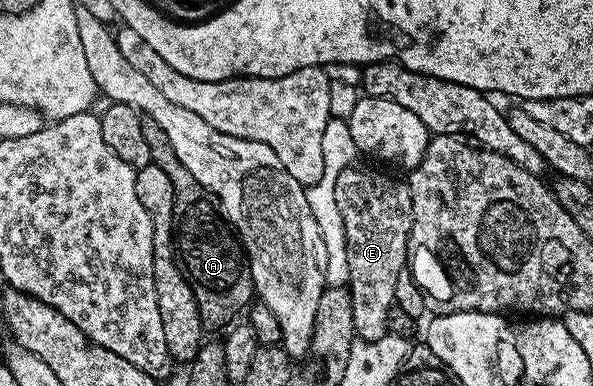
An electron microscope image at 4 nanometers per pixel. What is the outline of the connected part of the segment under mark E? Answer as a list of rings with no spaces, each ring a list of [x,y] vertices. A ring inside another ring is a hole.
[[[345,166],[338,171],[335,182],[335,202],[339,206],[339,214],[343,218],[343,230],[347,238],[347,266],[349,267],[349,283],[351,294],[351,310],[355,314],[354,337],[367,342],[379,342],[379,338],[387,335],[387,310],[394,308],[395,282],[399,274],[406,271],[411,260],[409,235],[413,229],[413,207],[408,183],[396,180],[385,172],[376,172],[373,168],[357,168]]]

